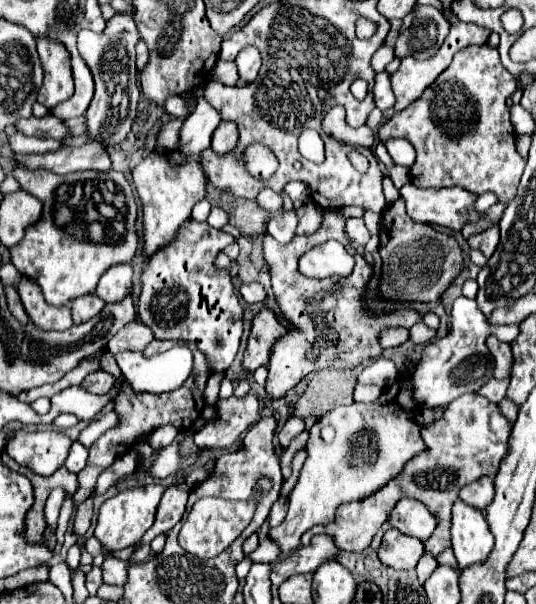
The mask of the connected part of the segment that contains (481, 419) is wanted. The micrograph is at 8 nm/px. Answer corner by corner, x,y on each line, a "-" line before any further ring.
464,394
456,398
452,404
446,406
446,412
440,420
420,430
426,442
426,450
420,452
420,456
408,460
402,472
372,496
340,506
336,510
336,520
332,524
312,526
308,532
304,532
302,544
306,546
314,534
330,534
334,536
338,548
348,552
360,552
370,546
374,534
388,520
396,502
408,496
424,502
430,508
430,512
438,516
440,526
436,528
432,538
428,538
426,544
426,550
438,554
440,550
450,546
450,510
452,504
458,500
460,488
482,476
496,476
500,462
508,454
510,430
512,426
508,418
500,412
498,404
488,402
484,396
478,394

